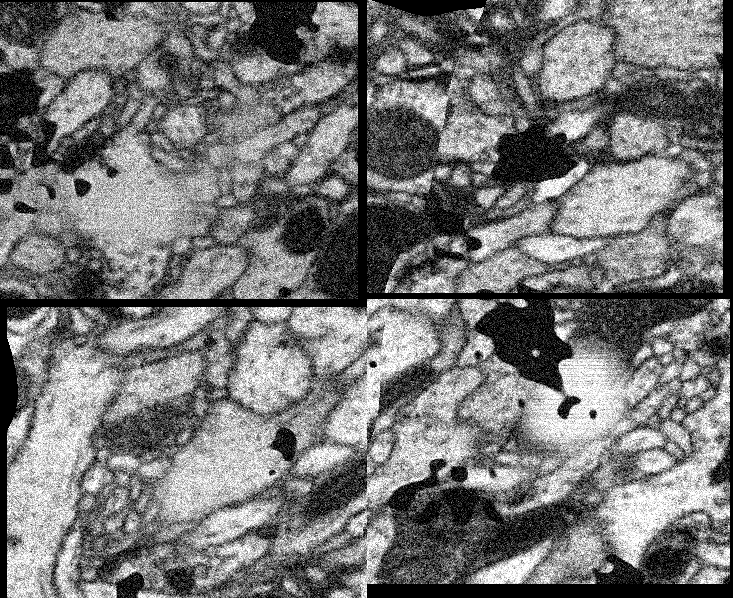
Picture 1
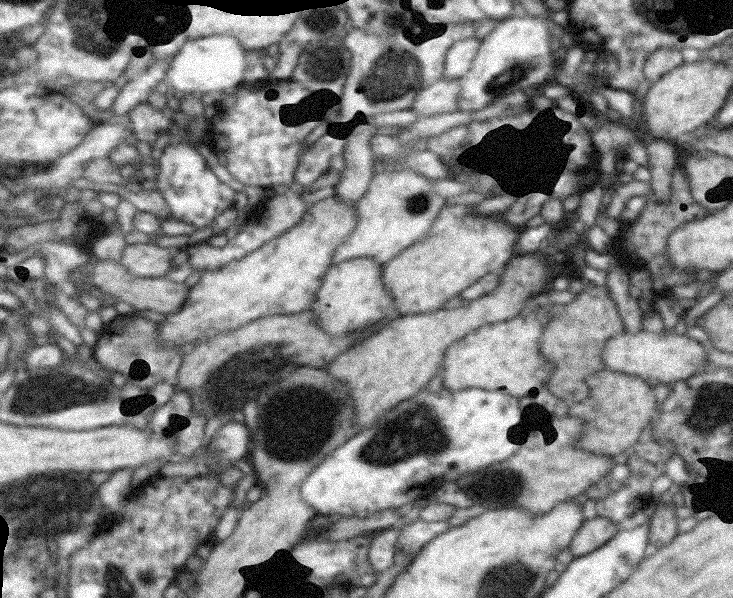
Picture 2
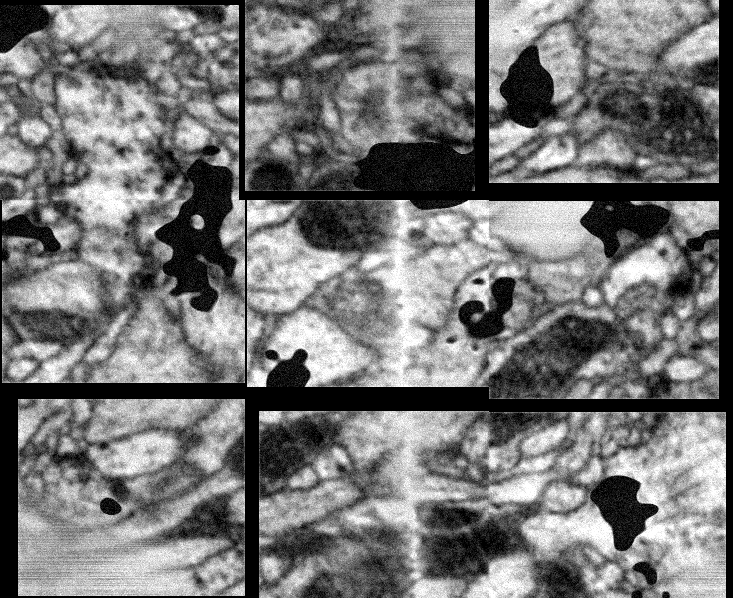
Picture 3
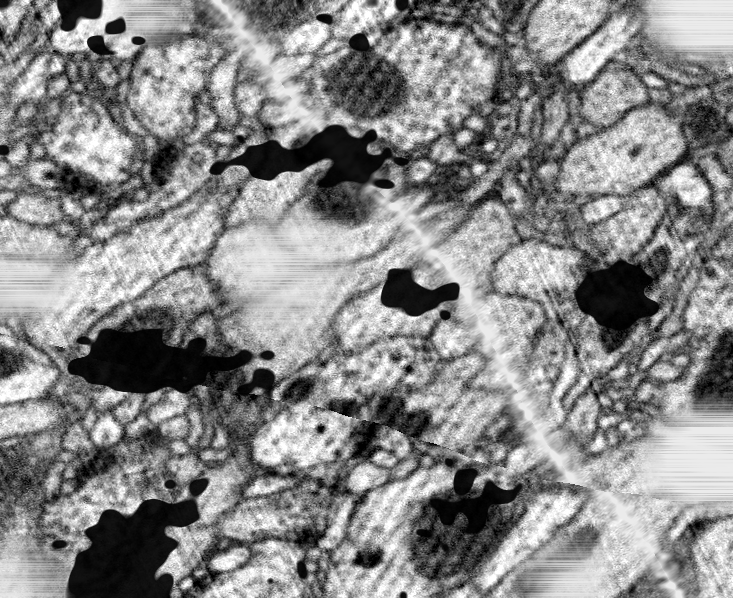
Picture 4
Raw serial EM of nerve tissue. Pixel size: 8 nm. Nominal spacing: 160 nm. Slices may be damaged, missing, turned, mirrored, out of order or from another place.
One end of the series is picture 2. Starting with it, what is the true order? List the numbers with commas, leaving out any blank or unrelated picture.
2, 4, 1, 3

